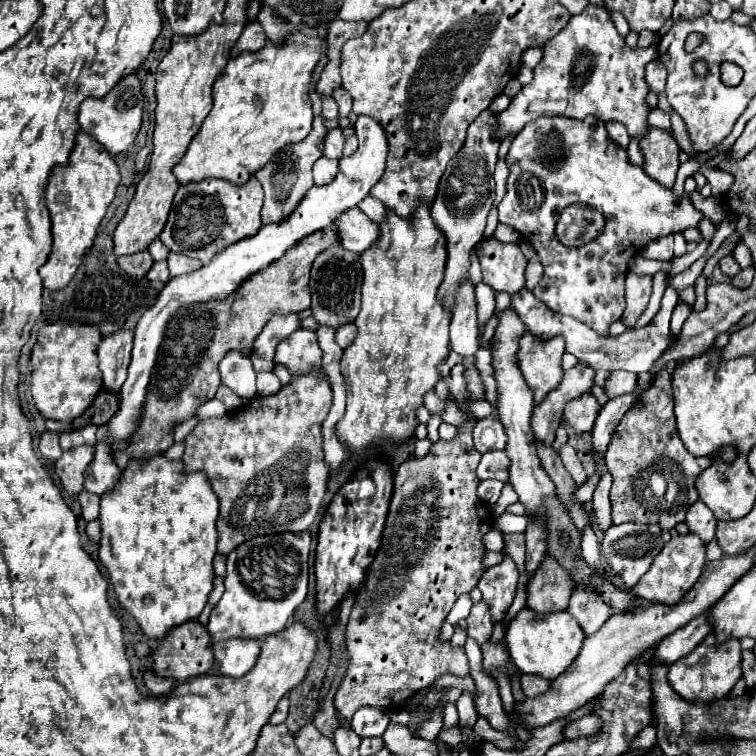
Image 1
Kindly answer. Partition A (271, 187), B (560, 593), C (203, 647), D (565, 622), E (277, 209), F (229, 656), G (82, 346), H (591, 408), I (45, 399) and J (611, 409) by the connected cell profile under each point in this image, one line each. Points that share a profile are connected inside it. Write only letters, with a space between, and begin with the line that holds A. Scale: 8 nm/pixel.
A E
B
C
D
F
G I
H
J

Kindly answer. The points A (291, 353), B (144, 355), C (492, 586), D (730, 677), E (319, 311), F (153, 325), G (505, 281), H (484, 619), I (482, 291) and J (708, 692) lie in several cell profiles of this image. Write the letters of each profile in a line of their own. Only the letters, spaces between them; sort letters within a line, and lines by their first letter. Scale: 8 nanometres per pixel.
A
B F
C
D J
E
G
H
I

